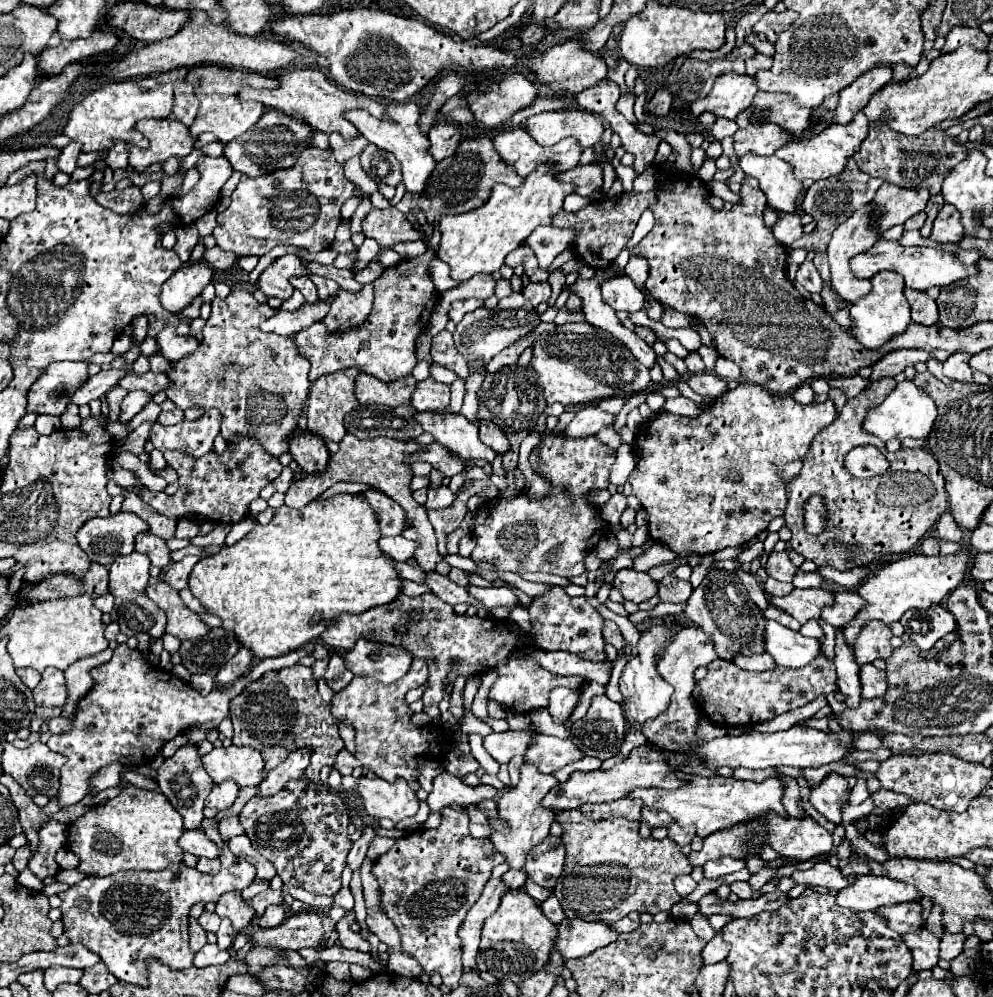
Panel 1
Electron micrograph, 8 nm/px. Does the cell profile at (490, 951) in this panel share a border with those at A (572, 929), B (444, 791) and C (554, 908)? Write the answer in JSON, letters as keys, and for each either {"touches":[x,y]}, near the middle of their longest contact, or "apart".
{"A":{"touches":[554,938]},"B":"apart","C":{"touches":[546,916]}}

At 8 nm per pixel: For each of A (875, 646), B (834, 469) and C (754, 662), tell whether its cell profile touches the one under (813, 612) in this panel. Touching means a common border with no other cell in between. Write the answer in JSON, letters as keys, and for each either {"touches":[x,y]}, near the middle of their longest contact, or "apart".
{"A":"apart","B":"apart","C":"apart"}

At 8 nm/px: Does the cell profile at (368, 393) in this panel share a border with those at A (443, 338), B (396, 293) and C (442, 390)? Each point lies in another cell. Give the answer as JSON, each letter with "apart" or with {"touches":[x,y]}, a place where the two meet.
{"A":"apart","B":{"touches":[384,380]},"C":{"touches":[412,392]}}

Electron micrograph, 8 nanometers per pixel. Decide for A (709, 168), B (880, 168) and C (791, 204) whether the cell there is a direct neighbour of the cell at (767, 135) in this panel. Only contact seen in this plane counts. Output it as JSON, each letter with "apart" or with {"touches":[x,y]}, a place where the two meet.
{"A":"apart","B":"apart","C":{"touches":[757,154]}}

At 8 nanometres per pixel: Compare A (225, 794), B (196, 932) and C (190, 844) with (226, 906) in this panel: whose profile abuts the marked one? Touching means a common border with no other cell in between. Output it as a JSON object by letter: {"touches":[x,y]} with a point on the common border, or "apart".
{"A":"apart","B":"apart","C":"apart"}

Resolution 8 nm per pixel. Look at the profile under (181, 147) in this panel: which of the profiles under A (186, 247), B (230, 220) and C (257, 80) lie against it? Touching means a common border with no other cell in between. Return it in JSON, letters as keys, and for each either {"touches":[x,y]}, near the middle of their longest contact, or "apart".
{"A":"apart","B":"apart","C":{"touches":[191,133]}}

